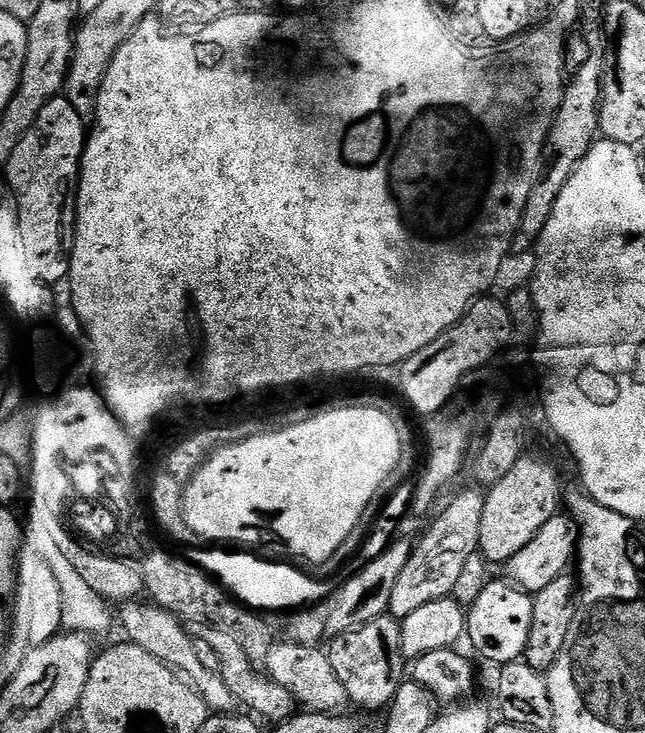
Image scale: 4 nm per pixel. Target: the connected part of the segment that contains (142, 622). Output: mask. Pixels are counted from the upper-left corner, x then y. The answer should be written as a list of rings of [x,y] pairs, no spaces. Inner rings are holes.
[[[133,598],[119,605],[118,624],[124,627],[127,643],[142,646],[146,654],[154,654],[158,662],[176,669],[190,681],[193,688],[206,702],[209,713],[228,714],[237,707],[234,694],[230,694],[230,689],[226,687],[226,682],[222,682],[219,672],[206,670],[202,666],[202,661],[198,658],[198,653],[194,651],[196,640],[191,635],[184,633],[185,625],[179,616],[170,614],[165,608],[160,608],[155,602],[143,604],[143,599]]]

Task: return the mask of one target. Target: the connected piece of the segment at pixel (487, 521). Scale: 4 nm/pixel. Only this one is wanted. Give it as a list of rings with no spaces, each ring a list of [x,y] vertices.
[[[525,454],[506,478],[487,489],[482,506],[479,555],[489,565],[507,565],[518,550],[526,550],[542,526],[546,526],[546,522],[560,511],[559,470],[544,456]]]

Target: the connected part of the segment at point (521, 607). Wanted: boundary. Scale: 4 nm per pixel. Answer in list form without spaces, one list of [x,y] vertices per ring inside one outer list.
[[[493,579],[482,590],[478,602],[466,612],[466,640],[484,660],[495,666],[503,666],[523,657],[526,642],[530,638],[530,624],[534,622],[532,596],[523,592],[507,579]]]

